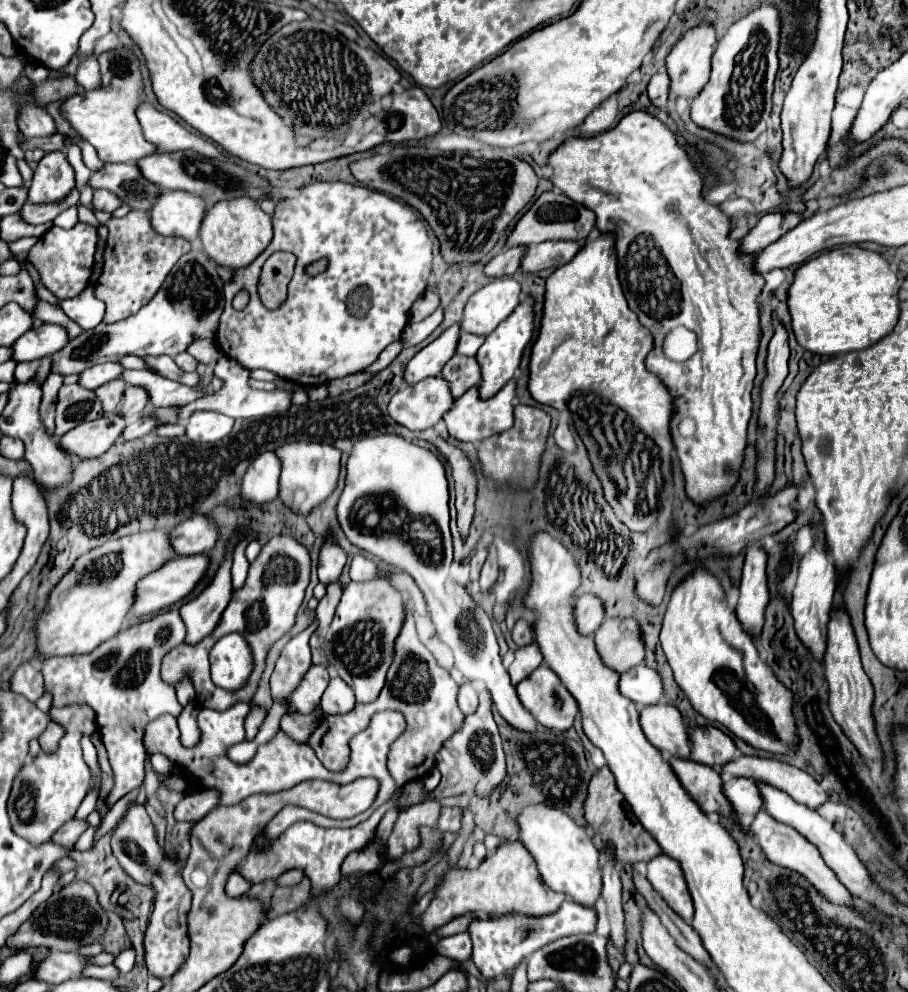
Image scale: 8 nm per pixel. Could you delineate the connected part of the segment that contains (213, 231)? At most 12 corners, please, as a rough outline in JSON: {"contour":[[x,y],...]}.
{"contour":[[255,200],[211,204],[205,254],[223,268],[249,266],[271,242]]}

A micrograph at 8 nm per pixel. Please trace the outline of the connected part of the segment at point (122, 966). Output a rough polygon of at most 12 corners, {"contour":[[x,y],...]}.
{"contour":[[133,948],[115,958],[119,976],[131,972],[135,964]]}

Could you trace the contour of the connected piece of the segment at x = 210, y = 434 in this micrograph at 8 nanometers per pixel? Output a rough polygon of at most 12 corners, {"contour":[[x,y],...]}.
{"contour":[[195,412],[187,436],[217,442],[233,428],[233,418],[217,412]]}

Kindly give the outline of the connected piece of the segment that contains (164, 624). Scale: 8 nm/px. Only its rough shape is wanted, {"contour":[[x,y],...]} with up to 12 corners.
{"contour":[[177,610],[41,662],[53,706],[87,702],[113,806],[143,778],[143,728],[179,716],[161,680]]}

